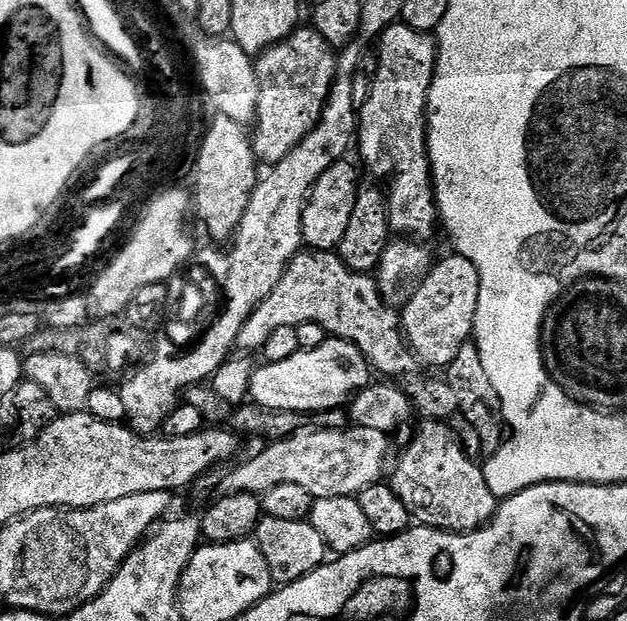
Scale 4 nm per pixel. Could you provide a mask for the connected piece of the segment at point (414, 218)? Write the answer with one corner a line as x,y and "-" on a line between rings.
402,23
390,25
384,31
381,40
378,42
377,56
379,58
379,71
372,83
371,100
365,104
358,106
357,116
359,118
359,128
357,130
357,153
363,156
363,161
376,173
379,177
391,177
391,182
385,185
387,194
387,210
389,211
389,223
391,224
392,234
398,235
403,239
427,239
423,237
431,237
435,233
435,225
440,224
439,205
435,202
435,184
431,181
431,160
427,154
427,100
429,99
429,91
431,84
435,78
435,62
437,60
437,41
430,33
418,33
413,31

